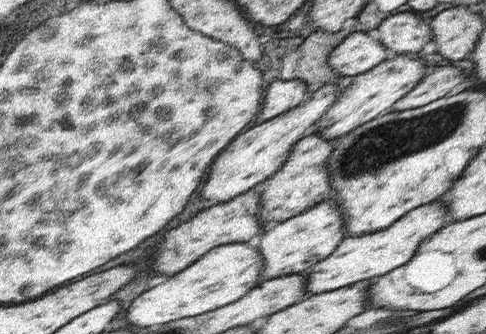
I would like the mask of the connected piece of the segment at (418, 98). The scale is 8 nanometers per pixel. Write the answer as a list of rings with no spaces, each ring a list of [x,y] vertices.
[[[438,66],[436,72],[432,72],[430,76],[426,76],[420,86],[416,86],[416,90],[412,90],[412,94],[404,96],[392,105],[392,110],[402,111],[426,106],[438,100],[442,96],[446,96],[454,86],[462,84],[466,80],[464,70],[452,68],[452,66]]]

